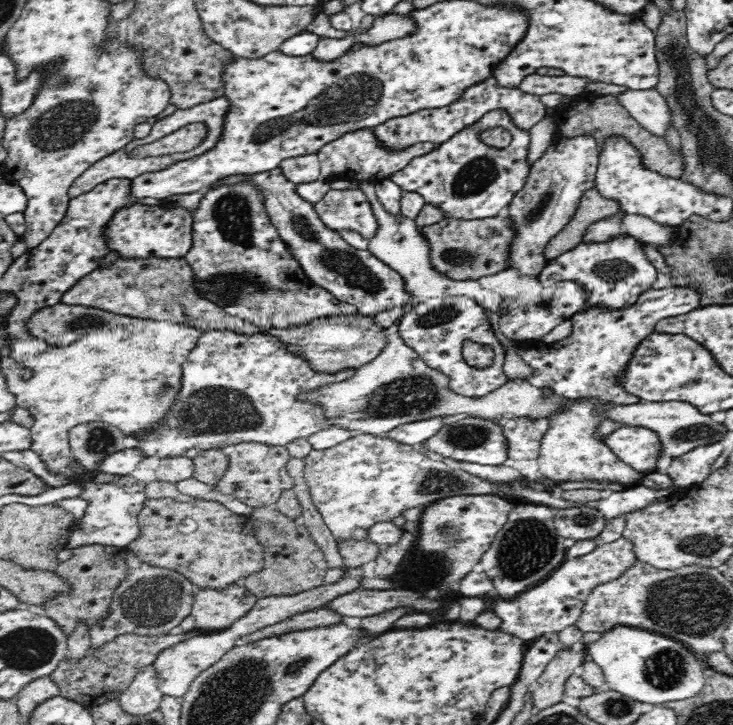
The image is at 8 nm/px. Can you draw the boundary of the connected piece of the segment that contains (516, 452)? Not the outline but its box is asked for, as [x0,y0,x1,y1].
[502,417,549,460]

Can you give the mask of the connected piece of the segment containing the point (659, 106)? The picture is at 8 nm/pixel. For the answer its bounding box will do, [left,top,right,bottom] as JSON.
[614,87,672,137]

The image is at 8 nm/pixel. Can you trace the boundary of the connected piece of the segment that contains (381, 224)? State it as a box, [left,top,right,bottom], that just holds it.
[359,181,474,308]

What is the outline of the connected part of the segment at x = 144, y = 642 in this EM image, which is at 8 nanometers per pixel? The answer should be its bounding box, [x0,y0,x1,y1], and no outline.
[49,629,212,709]

